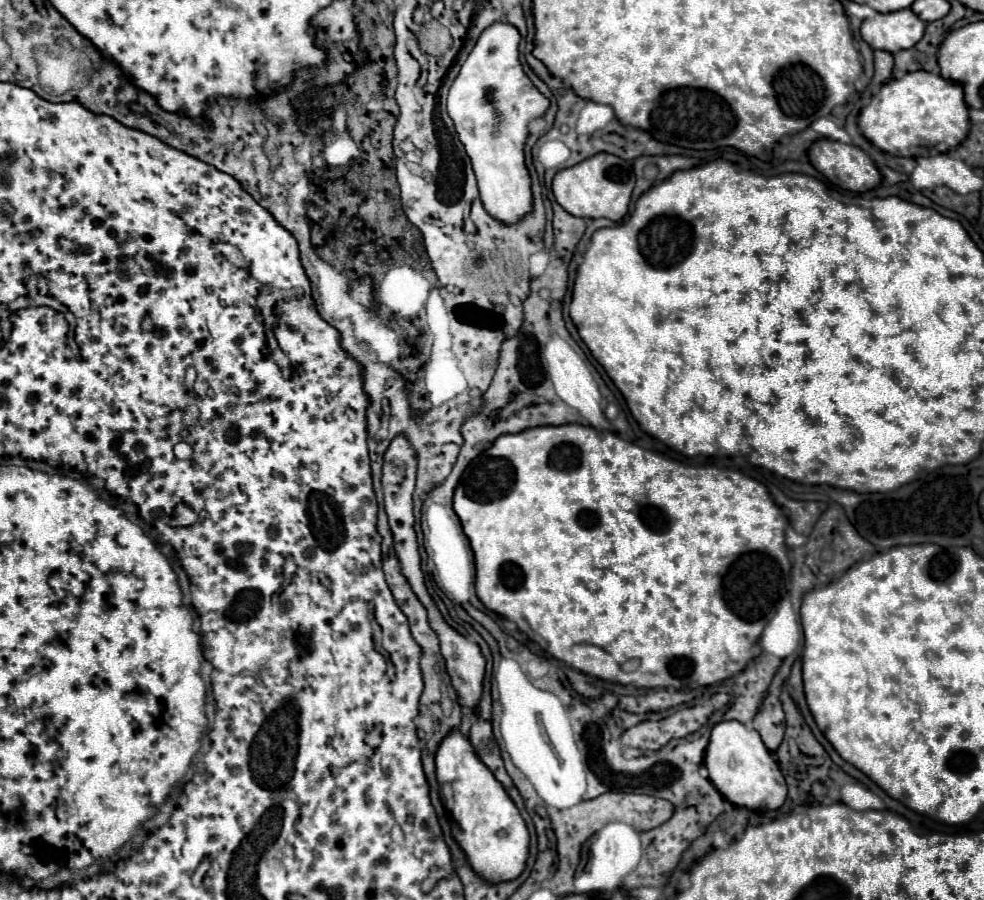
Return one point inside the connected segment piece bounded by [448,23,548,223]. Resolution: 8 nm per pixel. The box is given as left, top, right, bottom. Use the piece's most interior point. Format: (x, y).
(492, 100)

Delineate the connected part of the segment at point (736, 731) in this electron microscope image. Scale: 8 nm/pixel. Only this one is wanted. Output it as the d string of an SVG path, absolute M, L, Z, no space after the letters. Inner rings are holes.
M720 721L712 727L710 743L706 747L704 765L710 771L714 787L734 805L764 811L778 809L786 799L786 781L772 753L762 743L758 731L740 721Z

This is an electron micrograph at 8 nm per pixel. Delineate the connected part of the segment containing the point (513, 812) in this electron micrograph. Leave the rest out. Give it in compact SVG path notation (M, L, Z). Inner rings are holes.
M452 729L440 741L436 751L436 777L440 789L452 783L452 835L466 851L470 863L474 863L474 871L482 871L490 879L516 879L528 859L526 823L502 783L478 759L468 733L462 729Z

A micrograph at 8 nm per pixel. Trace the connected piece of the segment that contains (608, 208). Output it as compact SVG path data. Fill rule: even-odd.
M598 153L574 167L558 171L552 181L552 191L556 201L566 211L570 211L570 215L592 217L592 219L606 217L612 221L620 221L628 213L634 181L636 177L628 161L610 153Z

